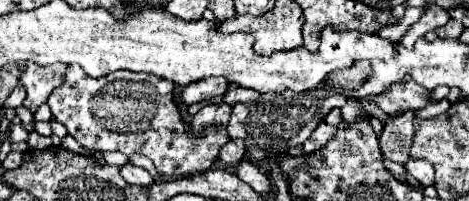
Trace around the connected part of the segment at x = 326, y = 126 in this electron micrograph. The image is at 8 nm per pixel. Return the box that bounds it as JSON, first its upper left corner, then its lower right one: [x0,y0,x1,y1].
[289,108,343,156]

